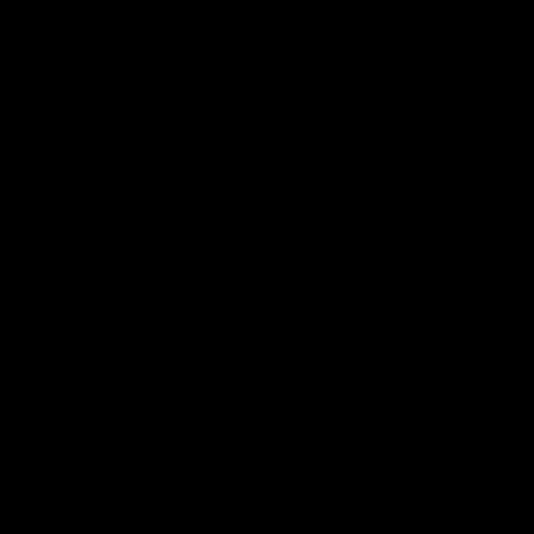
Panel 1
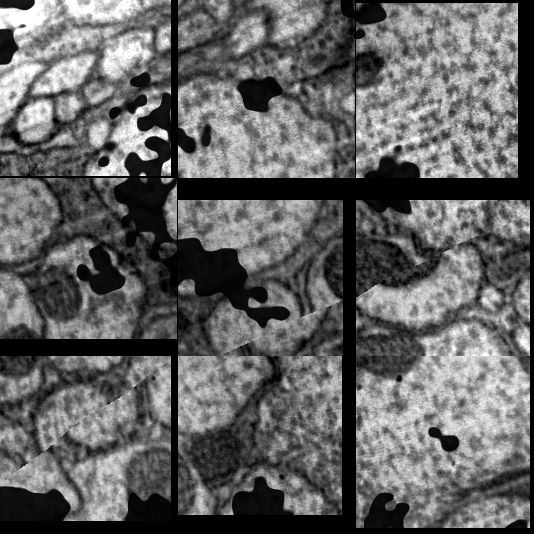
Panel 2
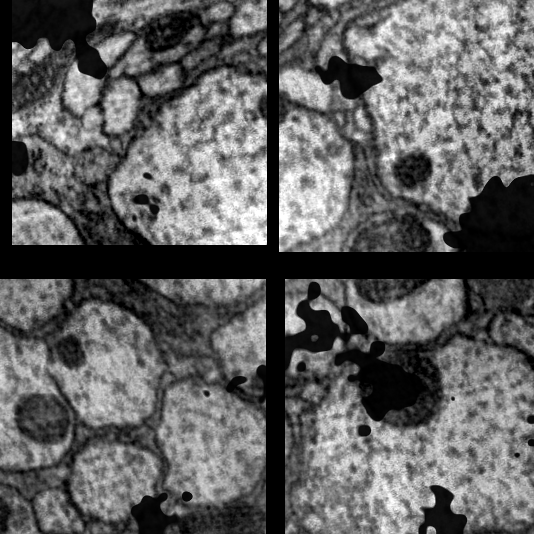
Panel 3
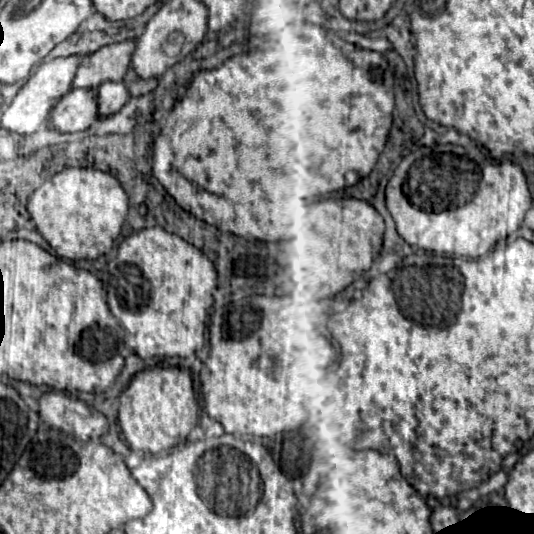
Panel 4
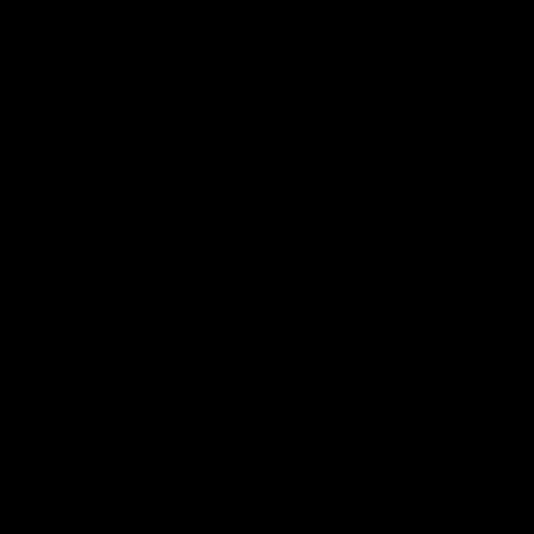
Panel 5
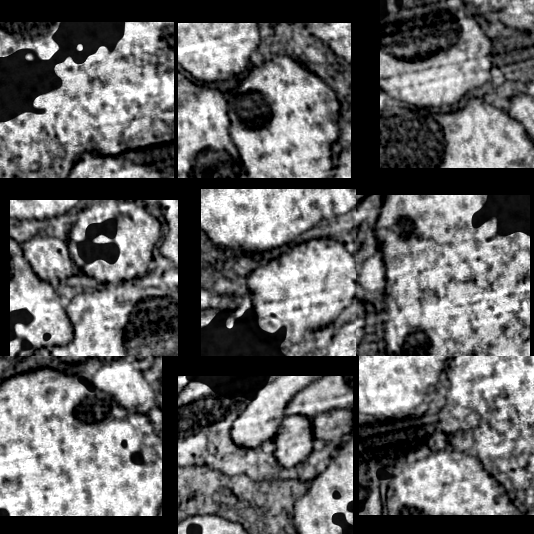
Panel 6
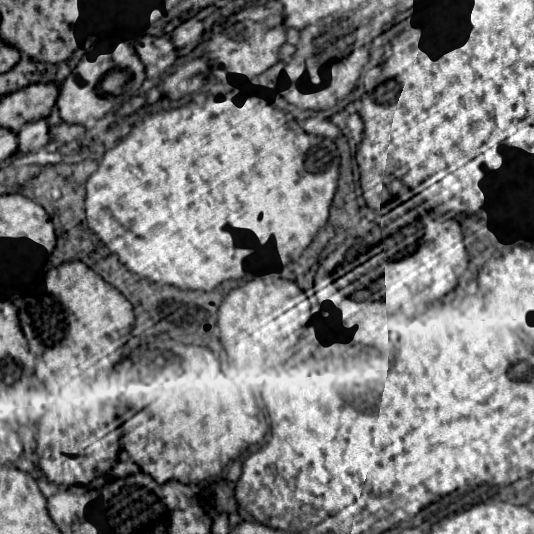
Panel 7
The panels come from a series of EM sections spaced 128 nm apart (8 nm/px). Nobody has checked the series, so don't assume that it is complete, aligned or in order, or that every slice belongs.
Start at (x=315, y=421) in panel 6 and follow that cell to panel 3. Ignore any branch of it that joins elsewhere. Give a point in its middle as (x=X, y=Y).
(x=168, y=80)

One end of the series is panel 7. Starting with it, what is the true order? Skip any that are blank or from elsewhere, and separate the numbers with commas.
7, 4, 2, 6, 3

